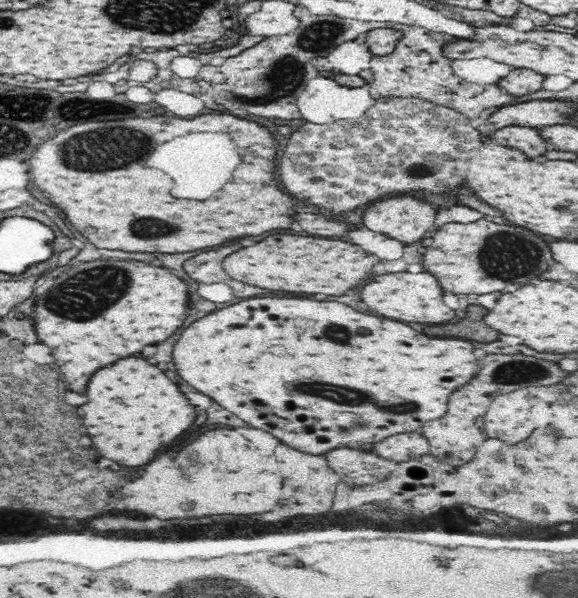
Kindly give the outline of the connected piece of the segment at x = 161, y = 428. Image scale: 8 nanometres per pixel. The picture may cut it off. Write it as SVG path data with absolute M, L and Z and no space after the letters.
M130 356L98 370L90 378L86 398L88 402L80 406L86 434L94 440L98 456L110 456L122 466L152 462L196 420L196 408L188 404L178 386L160 368L142 358Z

